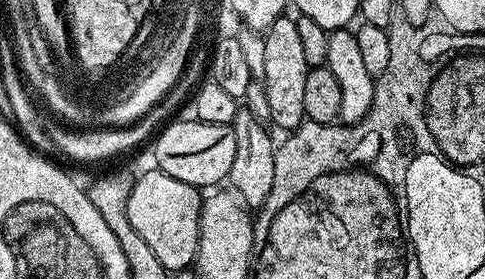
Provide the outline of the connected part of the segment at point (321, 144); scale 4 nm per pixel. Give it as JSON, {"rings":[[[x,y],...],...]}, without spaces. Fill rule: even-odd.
{"rings":[[[308,119],[301,122],[301,126],[292,130],[285,142],[276,146],[274,155],[275,179],[271,186],[270,194],[262,203],[259,212],[255,217],[255,224],[263,227],[265,222],[273,215],[274,210],[279,209],[290,197],[297,196],[297,193],[308,185],[317,173],[325,172],[325,161],[349,161],[349,149],[353,149],[353,157],[373,157],[379,151],[377,133],[369,133],[373,125],[364,125],[360,121],[357,125],[342,125],[332,123],[313,122]],[[361,133],[369,133],[365,141],[361,141]]]}

